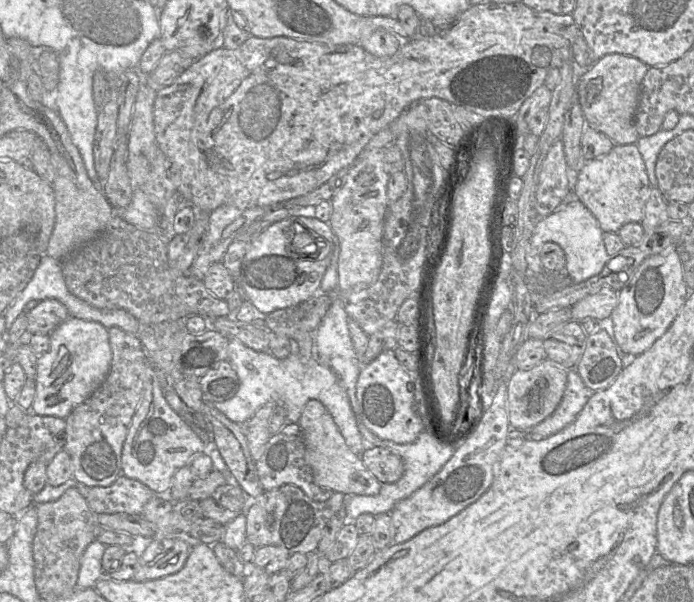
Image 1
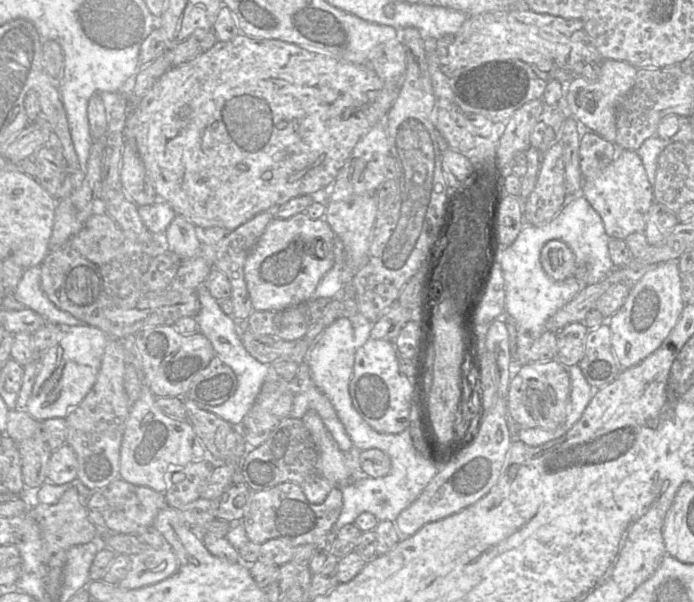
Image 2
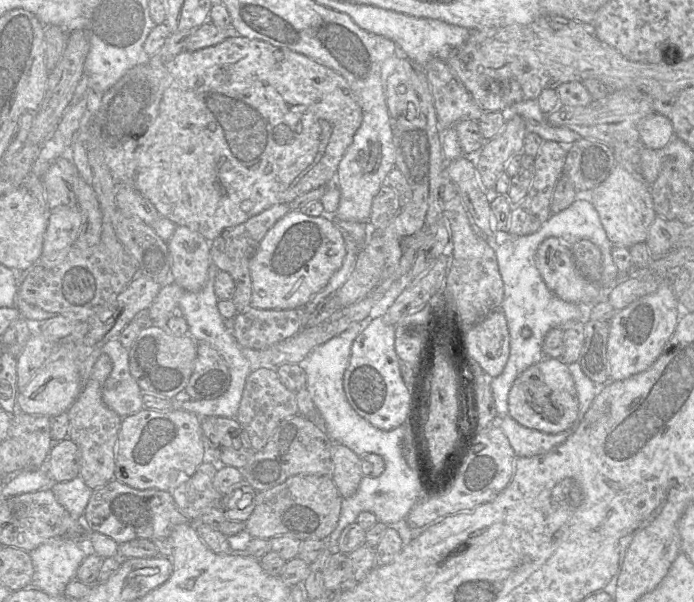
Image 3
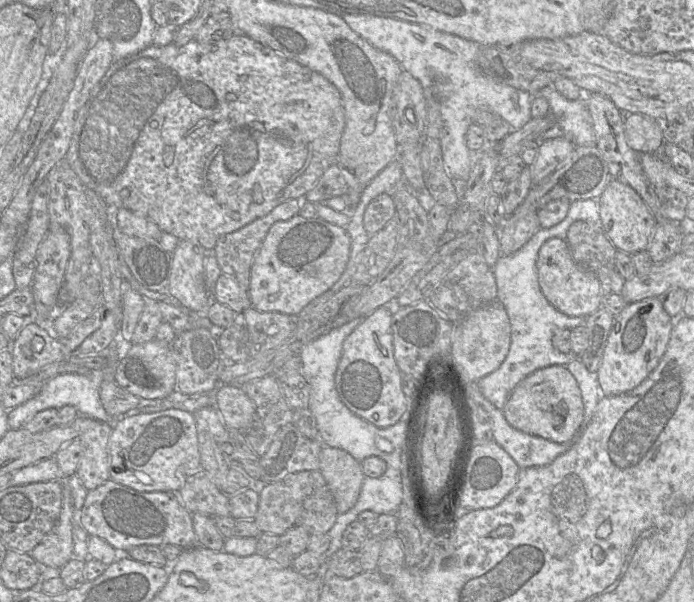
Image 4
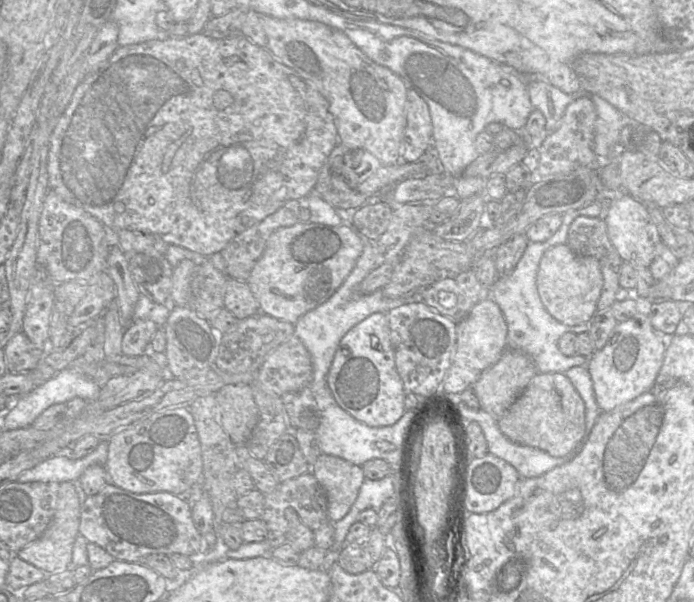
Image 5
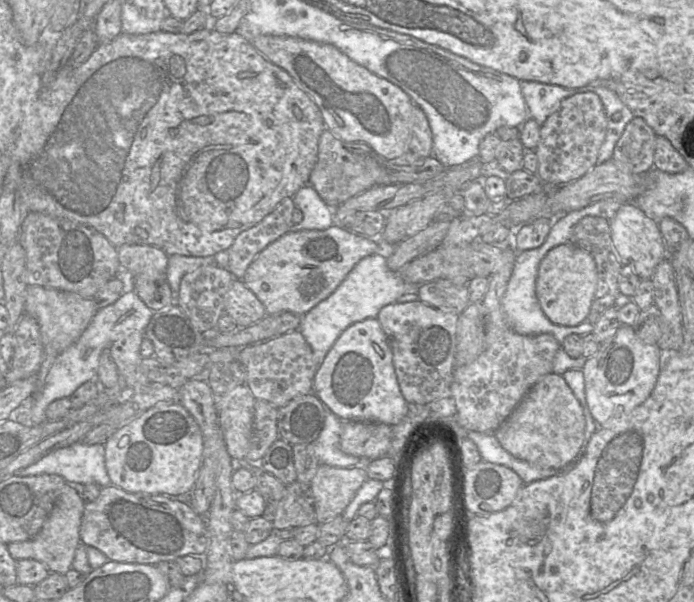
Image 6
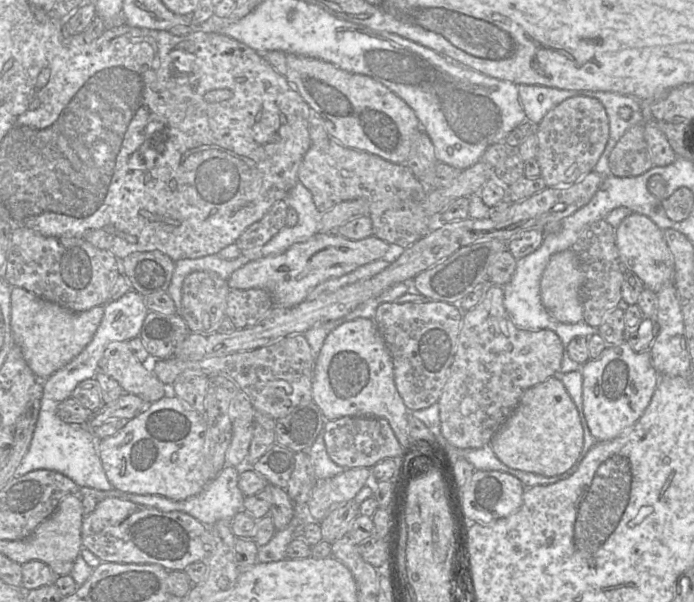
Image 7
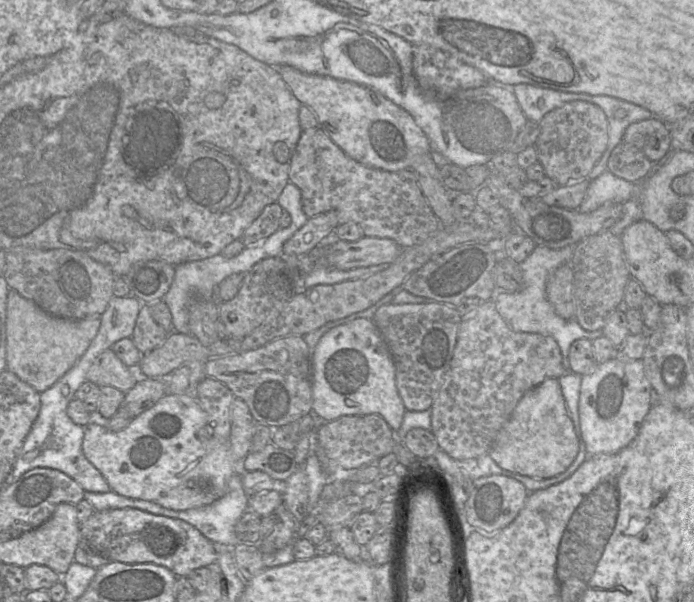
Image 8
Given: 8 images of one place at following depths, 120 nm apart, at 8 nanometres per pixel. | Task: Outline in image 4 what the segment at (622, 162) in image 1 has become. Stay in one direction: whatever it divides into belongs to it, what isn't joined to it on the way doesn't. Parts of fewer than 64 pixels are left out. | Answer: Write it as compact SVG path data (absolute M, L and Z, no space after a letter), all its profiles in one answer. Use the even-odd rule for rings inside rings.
M612 178L598 198L602 228L617 250L632 255L647 251L657 222L639 194L627 183Z

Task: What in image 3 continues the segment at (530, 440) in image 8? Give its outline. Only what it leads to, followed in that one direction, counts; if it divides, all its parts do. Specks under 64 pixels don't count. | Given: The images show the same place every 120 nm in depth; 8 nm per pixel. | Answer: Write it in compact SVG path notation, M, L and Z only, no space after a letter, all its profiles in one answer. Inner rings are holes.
M545 357L523 371L509 391L508 413L519 424L545 433L569 428L578 416L578 396L568 364L561 358Z

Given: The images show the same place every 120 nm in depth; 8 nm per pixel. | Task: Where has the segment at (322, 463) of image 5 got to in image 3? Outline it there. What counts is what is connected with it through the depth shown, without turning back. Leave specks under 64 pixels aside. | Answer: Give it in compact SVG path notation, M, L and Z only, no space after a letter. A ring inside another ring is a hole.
M334 443L331 477L343 499L356 493L363 476L361 457L347 446Z

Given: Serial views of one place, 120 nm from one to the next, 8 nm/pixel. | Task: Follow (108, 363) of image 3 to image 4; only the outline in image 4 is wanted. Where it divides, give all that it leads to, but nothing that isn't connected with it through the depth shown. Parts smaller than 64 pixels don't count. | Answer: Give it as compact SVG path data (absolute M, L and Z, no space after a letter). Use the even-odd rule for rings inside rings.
M83 417L82 434L79 437L83 446L76 476L90 491L110 479L110 437L113 424Z

